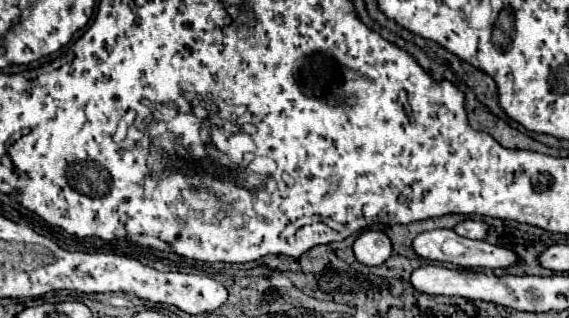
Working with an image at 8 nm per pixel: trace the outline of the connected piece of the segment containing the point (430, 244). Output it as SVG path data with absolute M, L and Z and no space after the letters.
M434 229L434 231L426 231L422 235L418 235L414 239L414 251L430 261L448 261L454 265L460 265L464 269L474 269L474 267L486 267L486 269L508 269L514 267L518 263L518 255L514 251L510 251L508 247L500 247L500 245L492 245L488 241L474 241L474 239L466 239L456 235L452 229Z

